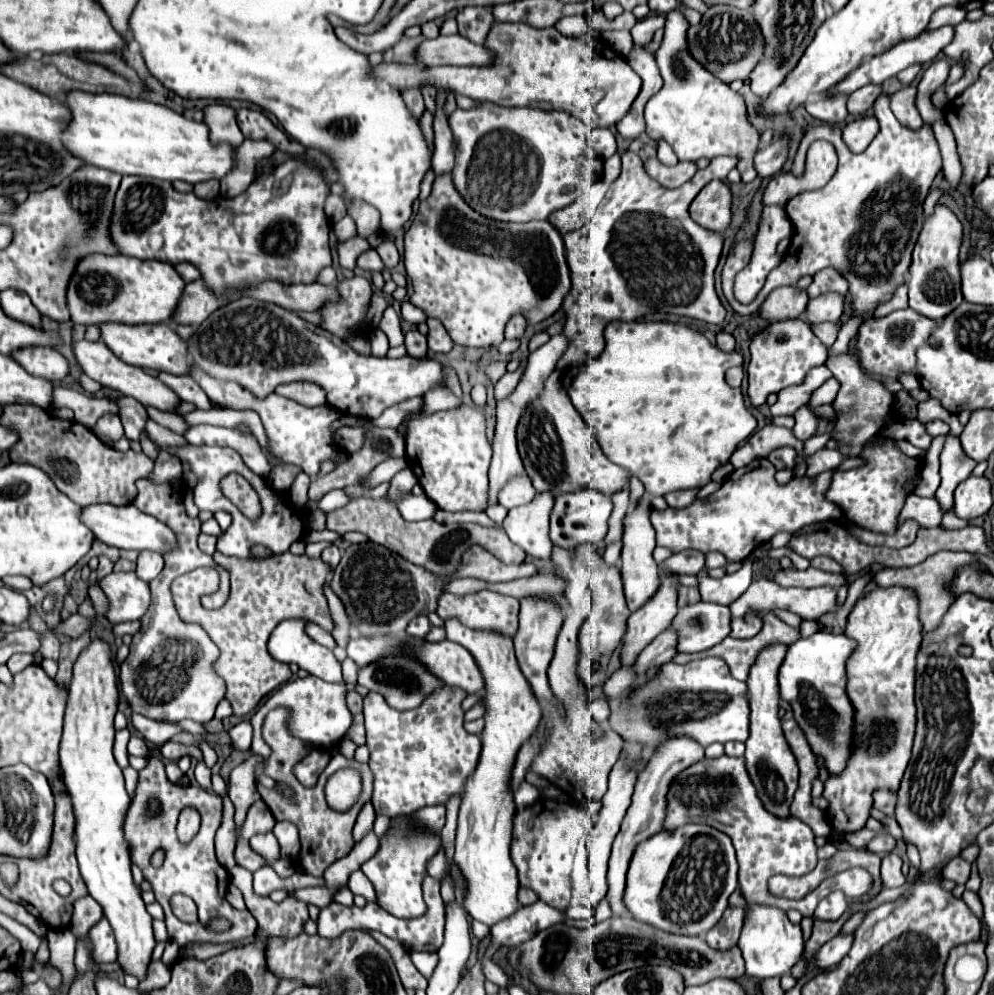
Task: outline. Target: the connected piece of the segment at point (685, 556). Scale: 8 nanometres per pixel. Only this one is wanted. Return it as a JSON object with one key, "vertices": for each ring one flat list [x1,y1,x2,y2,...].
{"vertices":[[680,551,674,553,666,563,660,567,662,573,686,573,686,575,696,575,704,567,704,553,698,551]]}

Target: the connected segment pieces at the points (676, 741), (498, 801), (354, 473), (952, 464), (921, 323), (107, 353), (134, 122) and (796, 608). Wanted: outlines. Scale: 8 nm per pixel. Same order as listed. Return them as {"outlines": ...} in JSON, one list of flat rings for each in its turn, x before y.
{"outlines":[[[678,735,678,737,670,737,664,743,660,743,652,751,650,761,646,763,646,767,640,771,634,795,632,795,632,805,630,805,630,809,628,809,624,821,622,821,620,833,614,839,612,855,610,855,610,865,608,865,608,895,606,895,606,901,608,901,614,917,620,917,620,915,628,913,622,897,624,897,624,887,626,887,626,871,628,871,628,863,630,863,630,857,634,853,634,847,640,841,644,841,644,839,652,837,654,833,662,831,662,821,664,821,664,811,666,811,666,793,668,793,670,781,682,769,694,765,702,757,704,757,704,747,700,743,696,743,690,737]],[[446,621,446,637,454,643,460,643,476,659,482,679,484,679,484,731,480,733,482,751,474,773,464,783,462,803,458,813,456,829,456,853,454,861,458,863,462,875,466,877,468,891,464,907,472,919,478,919,486,925,494,925,514,911,520,909,516,899,518,893,518,875,510,859,512,843,512,817,516,813,512,797,512,769,518,749,532,737,534,729,540,723,542,707,526,677,522,675,512,641,504,635,490,631,474,631,458,625,458,621]],[[340,415,340,423,346,425,346,427,360,427,360,429,364,429,364,445,356,453,350,453,348,461,340,463,326,477,312,479,312,483,310,483,310,501,320,501,332,489,344,489,348,485,356,485,358,479,364,477,366,473,370,473,380,461,384,461,388,457,404,457,404,453,406,453,404,451,404,439,398,433,398,429,392,429,392,427,386,427,386,429,384,427,368,427,366,419,358,419,354,415]],[[948,435,948,441,940,455,940,463,942,463,942,467,940,467,942,483,936,491,936,499,940,503,942,513,946,513,954,505,954,499,952,499,954,489,972,475,976,463,970,461,970,457,966,457,966,453,962,453,958,437,952,437,952,435]],[[910,307,902,311,894,311,886,317,870,317,858,329,854,353,858,355,862,369,866,369,868,373,892,377,898,381,898,377,904,373,916,375,916,349,920,347,920,343,928,341,930,333,936,327,938,321,928,319]],[[78,341,74,345,74,355,82,367,82,371,98,381,102,387,108,387,108,389,116,389,120,391,122,395,128,395,128,397,134,397,136,401,140,401,144,407,156,407,160,411,168,411,168,413,176,413,176,407,180,403,180,397,168,389,162,381,158,381,156,377,144,373,140,367,134,367,134,365,128,365,124,361,120,361,102,341,96,341,96,343,90,343,90,341]],[[78,91,66,93,64,103,70,109,72,119,70,125,62,131,60,141,74,157,94,167,102,167,120,175,142,175,142,177,156,177,164,181,182,179,192,185,208,179,222,179,232,169,232,151,234,151,232,145,228,143,212,145,204,123,196,123,164,105,112,95,112,93,92,95,92,93,78,93]],[[760,577,760,579,756,579,756,581,752,581,750,587,730,605,732,617,744,617,744,615,748,615,750,611,760,613,760,611,772,611,772,609,786,609,786,611,792,611,792,613,800,615,802,619,818,621,824,613,836,609,836,591,834,591,834,589,826,589,826,587,816,587,816,589,780,587,780,585,774,583,772,579]]]}

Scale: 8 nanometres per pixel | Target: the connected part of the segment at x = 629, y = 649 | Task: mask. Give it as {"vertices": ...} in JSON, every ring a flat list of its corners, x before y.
{"vertices":[[670,575,662,577,662,585,658,589,658,595,654,595,642,609,634,611,628,617,628,629,622,637,622,651,620,651,620,663,622,667,634,665,638,653,658,635,662,629,666,629,674,615,676,615,676,593,678,593,678,581]]}

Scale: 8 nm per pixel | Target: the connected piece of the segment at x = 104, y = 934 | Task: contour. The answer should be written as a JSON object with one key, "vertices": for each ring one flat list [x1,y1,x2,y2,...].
{"vertices":[[100,919,88,933,92,943,92,957,98,963,114,963,116,961,116,939,108,919]]}

